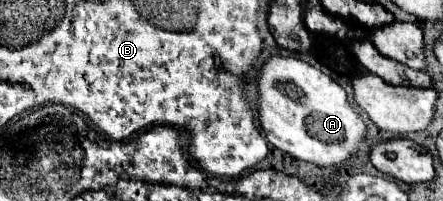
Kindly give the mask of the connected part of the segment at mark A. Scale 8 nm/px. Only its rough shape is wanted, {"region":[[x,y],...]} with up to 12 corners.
{"region":[[297,57],[257,75],[265,137],[345,163],[365,123],[339,83]]}

